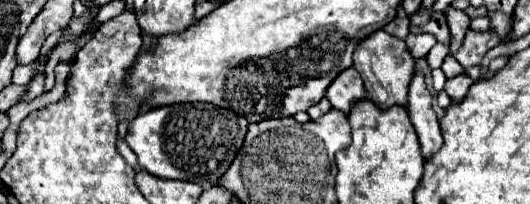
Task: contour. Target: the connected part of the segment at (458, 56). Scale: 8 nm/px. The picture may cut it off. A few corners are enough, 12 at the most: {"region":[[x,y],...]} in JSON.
{"region":[[467,30],[453,54],[463,66],[479,66],[483,56],[499,44],[491,30]]}

